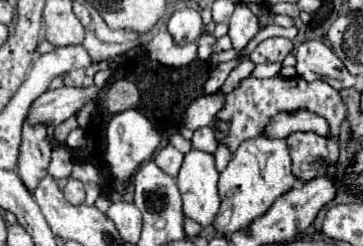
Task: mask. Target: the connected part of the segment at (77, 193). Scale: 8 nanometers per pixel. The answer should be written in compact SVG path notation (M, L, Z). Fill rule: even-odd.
M68 177L68 183L64 187L64 197L72 203L72 205L80 205L84 203L84 185L74 179L74 177Z

